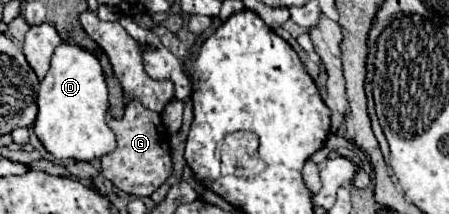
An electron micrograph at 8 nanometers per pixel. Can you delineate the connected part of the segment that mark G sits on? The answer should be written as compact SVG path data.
M132 100L126 104L126 114L122 120L108 120L108 126L116 134L116 150L102 156L102 174L122 192L134 194L134 196L152 196L154 190L160 188L160 184L170 176L172 172L172 160L170 160L170 146L168 146L168 134L164 130L164 124L160 120L158 112L152 112L148 108L142 108L138 100Z

